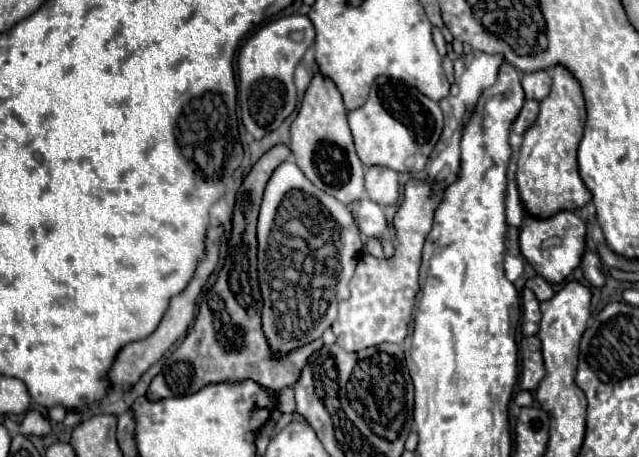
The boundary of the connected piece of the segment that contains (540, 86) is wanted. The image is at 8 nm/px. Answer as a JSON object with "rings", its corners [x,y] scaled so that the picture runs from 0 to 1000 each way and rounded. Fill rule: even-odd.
{"rings":[[[837,155],[837,160],[825,160],[818,168],[818,195],[822,195],[822,212],[825,217],[837,217],[847,221],[859,208],[862,199],[862,168],[856,155]]]}

